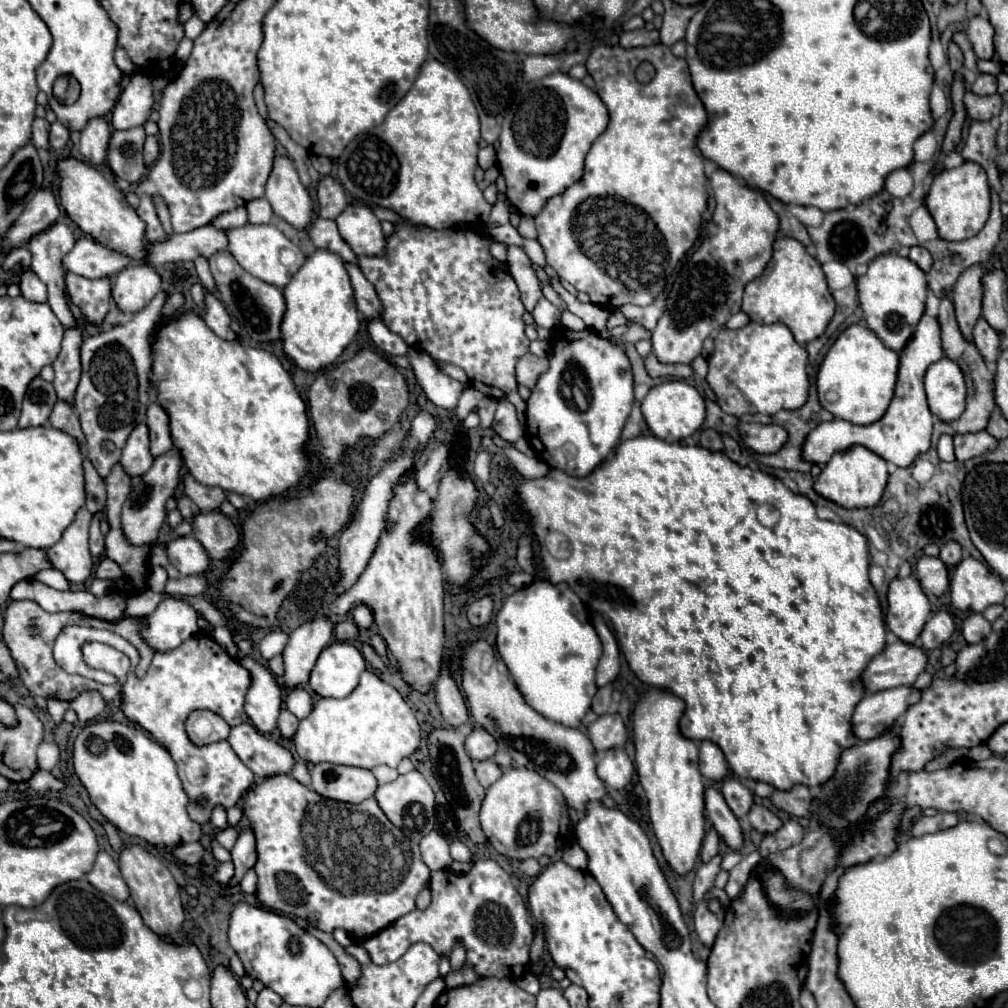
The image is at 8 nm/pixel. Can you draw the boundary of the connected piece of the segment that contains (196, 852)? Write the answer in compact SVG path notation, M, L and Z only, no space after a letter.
M191 842L191 844L181 844L173 850L173 856L183 862L183 864L197 864L203 856L203 846L199 842Z

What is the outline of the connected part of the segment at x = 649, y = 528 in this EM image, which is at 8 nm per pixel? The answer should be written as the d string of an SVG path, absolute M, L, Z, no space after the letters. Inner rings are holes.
M637 436L621 442L617 456L603 462L587 478L573 478L561 470L551 470L549 476L539 480L525 480L523 476L517 476L517 490L523 512L531 516L535 536L543 540L547 532L561 532L571 544L571 556L565 560L553 558L545 548L541 550L547 578L553 584L567 582L589 608L603 612L611 620L629 668L639 680L643 680L647 686L665 688L685 700L687 710L681 720L681 730L687 738L711 740L719 744L729 768L739 778L767 782L777 790L791 790L795 784L809 788L821 786L833 778L841 752L859 744L859 738L851 728L851 716L857 702L865 696L861 674L869 660L885 648L883 612L877 592L869 582L867 538L861 532L843 522L835 524L831 520L821 520L809 498L791 492L779 478L759 470L741 468L723 452L709 452L701 446L679 446L677 442L669 444L653 436ZM759 504L773 504L781 512L777 526L765 528L759 524L755 516Z

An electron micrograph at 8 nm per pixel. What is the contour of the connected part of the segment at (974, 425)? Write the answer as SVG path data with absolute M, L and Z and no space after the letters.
M945 296L941 298L939 304L939 326L941 326L941 342L943 342L943 350L947 352L947 356L959 364L959 368L965 374L965 382L967 382L967 408L961 414L961 418L955 422L957 432L959 434L967 434L967 432L981 432L987 428L989 416L995 408L995 378L993 372L987 368L987 364L983 362L979 350L975 348L973 342L965 342L965 336L961 334L957 320L955 320L955 310L953 310L953 302L947 300Z

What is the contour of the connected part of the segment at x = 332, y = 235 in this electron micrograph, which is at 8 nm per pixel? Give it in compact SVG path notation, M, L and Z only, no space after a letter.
M315 218L315 220L311 222L311 226L307 228L307 234L309 234L311 242L313 242L317 248L327 248L327 250L331 250L331 252L337 252L347 264L355 264L355 266L357 266L357 256L355 256L353 250L341 240L335 220Z

